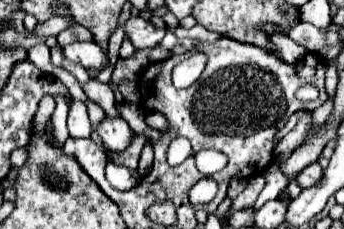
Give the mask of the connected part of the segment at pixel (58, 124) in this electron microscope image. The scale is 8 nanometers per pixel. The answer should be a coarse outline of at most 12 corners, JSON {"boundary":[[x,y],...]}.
{"boundary":[[62,98],[56,100],[52,114],[50,142],[62,146],[70,136],[66,128],[68,106]]}

